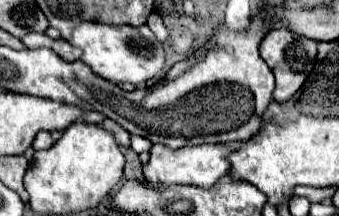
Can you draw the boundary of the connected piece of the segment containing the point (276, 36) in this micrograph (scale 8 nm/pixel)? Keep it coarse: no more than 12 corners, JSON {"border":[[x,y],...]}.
{"border":[[272,28],[260,56],[276,78],[274,100],[290,100],[316,62],[314,40]]}

